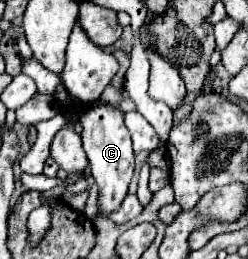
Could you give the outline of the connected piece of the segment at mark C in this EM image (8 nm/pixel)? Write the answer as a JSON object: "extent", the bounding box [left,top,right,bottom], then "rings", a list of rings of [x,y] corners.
{"extent":[80,103,134,219],"rings":[[[92,103],[92,107],[84,109],[80,115],[80,123],[84,127],[82,131],[82,143],[84,151],[90,161],[90,173],[98,185],[98,215],[92,219],[106,219],[110,217],[112,211],[118,211],[122,205],[122,199],[128,193],[128,185],[132,179],[134,171],[134,151],[132,151],[132,141],[130,133],[124,125],[122,111],[114,105],[108,103]]]}

